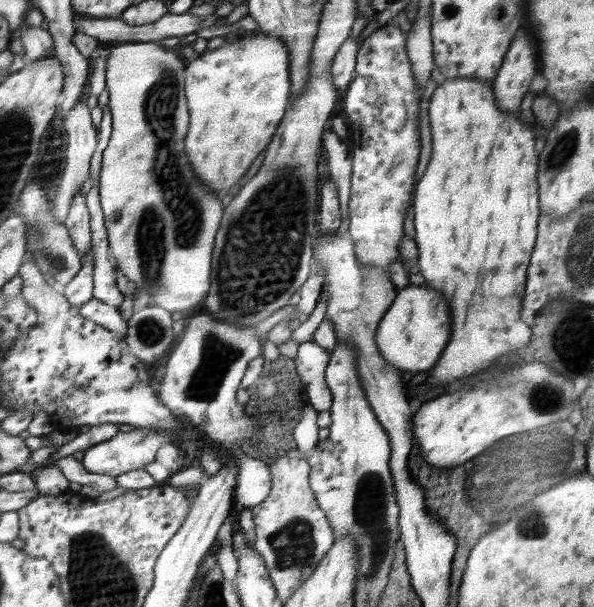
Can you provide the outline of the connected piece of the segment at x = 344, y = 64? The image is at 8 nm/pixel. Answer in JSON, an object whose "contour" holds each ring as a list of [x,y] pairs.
{"contour":[[[358,38],[347,39],[333,61],[331,72],[333,73],[333,82],[338,90],[338,103],[341,103],[341,99],[355,76],[354,71],[359,50],[358,41]]]}

